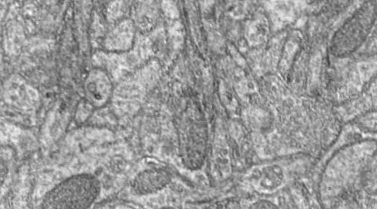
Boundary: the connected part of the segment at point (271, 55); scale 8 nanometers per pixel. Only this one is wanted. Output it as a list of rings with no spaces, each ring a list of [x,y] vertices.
[[[283,30],[279,33],[272,34],[263,46],[248,48],[245,51],[244,56],[257,80],[260,80],[267,73],[278,72],[279,61],[288,37],[288,31]]]

